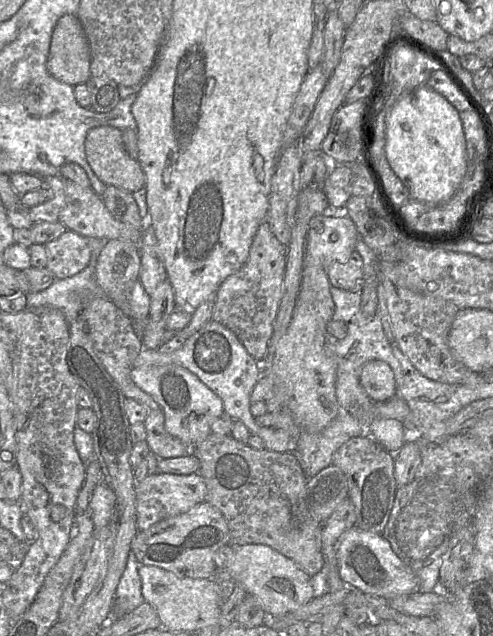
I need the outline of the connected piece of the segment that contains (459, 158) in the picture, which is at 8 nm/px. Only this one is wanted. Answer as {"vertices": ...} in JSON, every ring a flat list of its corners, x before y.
{"vertices":[[426,85,404,94,392,106,386,122,385,156,413,200,447,202,467,170,467,151,459,111]]}

